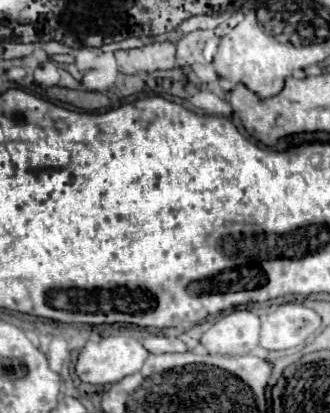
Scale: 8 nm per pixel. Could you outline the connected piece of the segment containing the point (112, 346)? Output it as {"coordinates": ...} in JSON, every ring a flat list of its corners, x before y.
{"coordinates":[[122,335,102,337,100,341,88,341,84,345,76,361,76,375,80,377,80,381,90,383,90,385,110,385,128,375,138,373,146,357,148,357,148,351,134,337,122,337]]}

